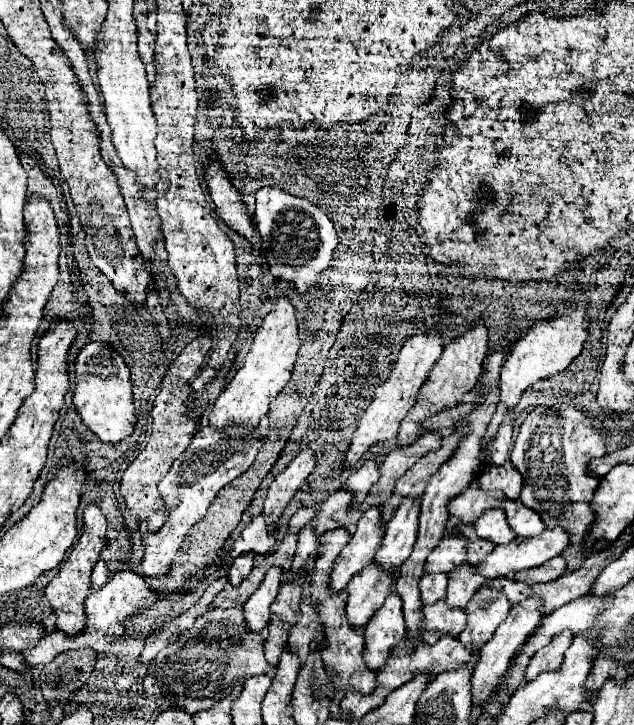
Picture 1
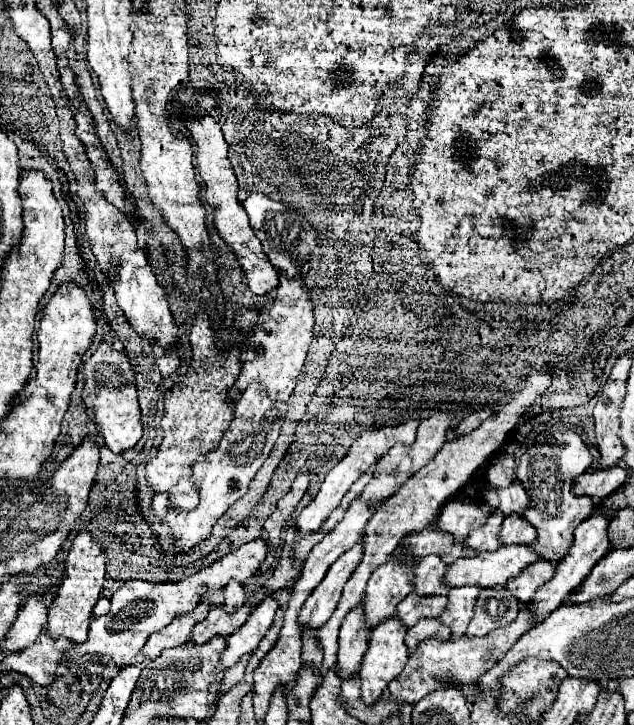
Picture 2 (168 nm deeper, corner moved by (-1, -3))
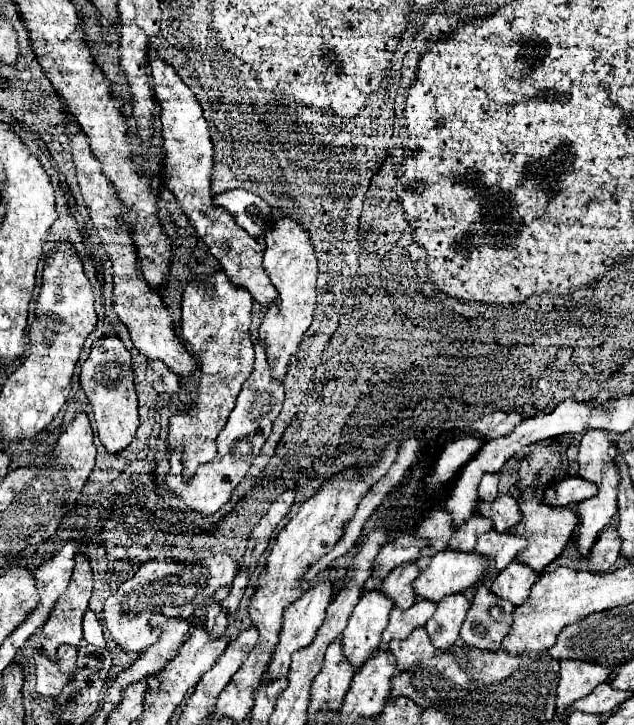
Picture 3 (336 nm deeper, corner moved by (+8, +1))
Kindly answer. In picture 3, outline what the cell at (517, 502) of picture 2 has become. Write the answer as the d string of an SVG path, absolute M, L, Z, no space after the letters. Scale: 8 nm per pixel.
M502 495L492 503L482 503L480 501L478 511L480 511L480 515L492 519L494 529L500 531L500 533L510 531L522 519L518 501L514 497L510 497L510 495Z

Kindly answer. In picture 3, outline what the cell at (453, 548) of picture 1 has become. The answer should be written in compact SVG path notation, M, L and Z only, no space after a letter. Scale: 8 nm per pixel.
M404 563L396 567L382 583L380 591L394 601L394 607L398 609L408 609L416 603L416 595L412 591L412 583L418 577L420 569L416 563Z

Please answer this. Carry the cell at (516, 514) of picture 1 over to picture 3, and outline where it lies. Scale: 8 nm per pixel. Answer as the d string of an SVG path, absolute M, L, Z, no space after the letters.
M488 531L484 535L480 535L478 543L476 543L476 553L484 553L488 555L488 559L492 559L492 571L488 571L488 579L484 579L484 583L490 583L496 579L496 575L508 567L508 563L514 561L516 553L522 551L526 547L526 541L518 535L510 535L510 533L496 533L496 531Z

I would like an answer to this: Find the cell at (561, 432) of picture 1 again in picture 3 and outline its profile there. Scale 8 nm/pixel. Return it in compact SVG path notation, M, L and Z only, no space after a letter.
M538 443L534 445L534 451L528 459L520 461L518 465L518 479L520 479L520 489L522 489L522 499L520 499L520 511L522 511L522 521L512 527L512 535L520 535L528 541L528 547L516 555L518 563L528 565L536 573L542 573L556 557L562 555L566 549L568 541L572 539L574 527L578 525L578 517L574 511L568 507L550 507L544 503L544 493L552 483L552 473L560 469L560 451L554 443Z

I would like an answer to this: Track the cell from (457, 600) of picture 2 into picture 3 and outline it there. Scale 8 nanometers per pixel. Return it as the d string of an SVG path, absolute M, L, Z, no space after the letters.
M462 593L444 597L436 607L434 617L426 623L426 633L430 637L430 643L438 649L452 647L460 637L458 633L466 619L468 609L470 609L470 601Z

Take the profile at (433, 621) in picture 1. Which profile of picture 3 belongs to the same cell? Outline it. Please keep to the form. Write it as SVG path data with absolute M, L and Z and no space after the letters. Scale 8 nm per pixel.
M424 627L412 631L412 635L408 635L408 639L404 639L404 641L392 641L392 643L382 645L382 649L396 657L396 669L398 671L406 671L416 661L422 661L426 657L436 655L436 649L430 643Z

